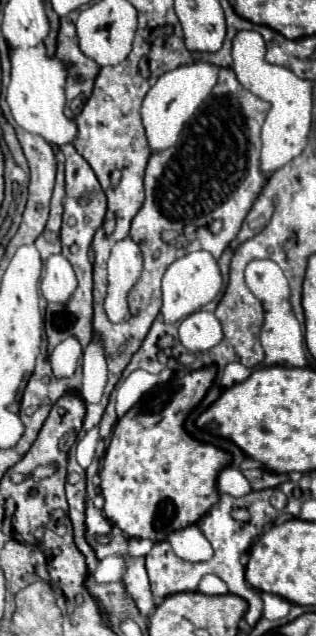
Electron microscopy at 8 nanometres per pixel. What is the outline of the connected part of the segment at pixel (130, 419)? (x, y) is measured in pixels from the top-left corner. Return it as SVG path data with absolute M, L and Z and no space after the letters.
M215 367L189 371L185 375L173 375L167 383L159 383L149 393L145 393L117 421L99 471L101 477L99 489L105 499L103 505L105 517L115 527L119 527L127 537L165 541L171 531L179 531L191 523L197 523L217 503L219 493L215 481L219 471L229 465L231 455L213 445L205 445L191 439L183 429L183 421L187 419L189 411L203 399L205 391L211 387L213 377L215 377Z

